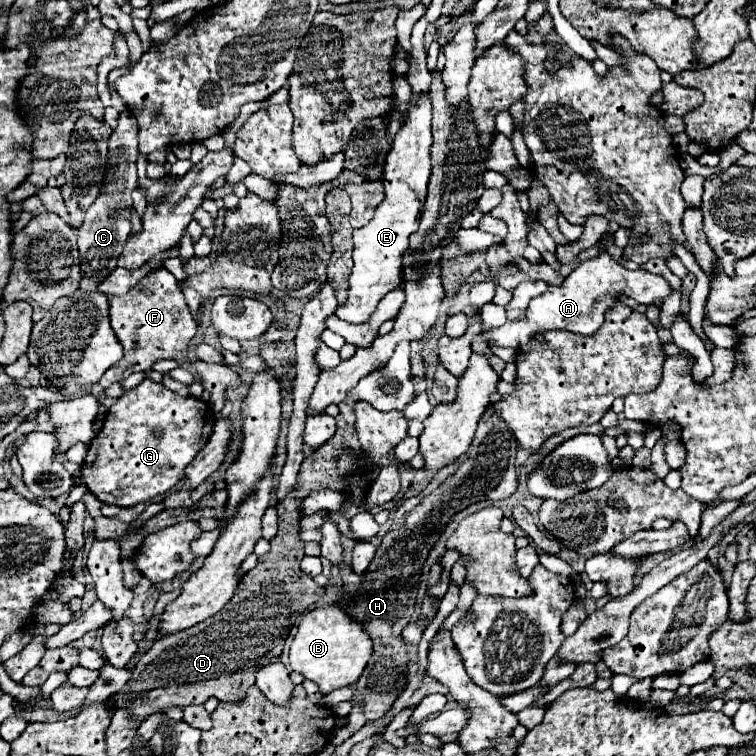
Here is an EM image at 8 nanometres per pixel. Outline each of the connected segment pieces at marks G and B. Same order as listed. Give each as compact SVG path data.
M144 379L108 409L100 433L88 445L82 481L102 503L132 507L148 501L170 491L184 477L184 467L206 445L212 425L214 413L208 403L180 397L162 383Z
M326 605L312 609L302 617L290 647L290 667L292 671L302 673L304 679L314 681L322 695L328 695L334 689L356 683L370 655L372 641L364 629L350 615L346 615L340 605Z

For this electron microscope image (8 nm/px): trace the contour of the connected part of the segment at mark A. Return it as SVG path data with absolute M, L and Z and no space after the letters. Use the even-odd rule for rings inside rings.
M606 233L602 235L598 247L598 255L586 261L580 261L578 267L564 279L562 285L548 285L546 293L534 297L524 313L522 319L506 321L502 327L496 329L482 329L478 335L484 339L488 347L512 347L518 349L524 343L528 343L534 335L540 335L550 329L566 329L580 335L594 335L602 321L604 313L612 309L616 303L622 301L622 297L634 299L636 303L652 305L656 299L664 299L670 295L670 285L662 275L648 273L644 269L630 271L622 267L606 249L604 245L614 245L614 235Z

